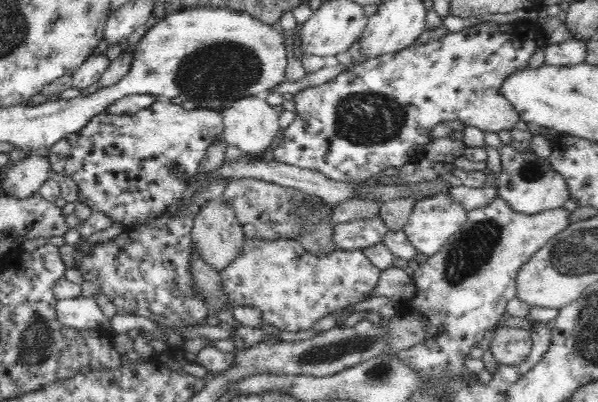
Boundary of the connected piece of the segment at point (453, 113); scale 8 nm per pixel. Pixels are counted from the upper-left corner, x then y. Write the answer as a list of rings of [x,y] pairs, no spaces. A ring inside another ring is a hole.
[[[477,23],[464,28],[460,32],[449,33],[440,39],[434,39],[424,44],[415,42],[409,48],[400,50],[399,52],[381,54],[377,58],[370,58],[365,62],[361,62],[358,66],[353,66],[351,70],[341,72],[333,80],[329,80],[329,82],[318,86],[307,87],[290,96],[295,100],[295,119],[283,130],[284,137],[282,142],[273,149],[274,159],[277,162],[284,162],[291,166],[316,170],[324,174],[327,178],[336,180],[337,182],[365,182],[367,178],[371,178],[371,176],[375,176],[375,174],[387,170],[387,168],[397,168],[397,166],[415,162],[423,157],[425,152],[424,146],[428,145],[429,140],[431,140],[431,130],[437,124],[441,124],[441,122],[461,120],[465,125],[476,126],[482,131],[489,130],[491,134],[498,133],[500,130],[511,130],[514,128],[514,124],[520,119],[520,116],[514,109],[514,106],[502,95],[502,84],[507,80],[509,74],[527,68],[533,53],[547,45],[547,42],[541,42],[541,46],[539,46],[539,42],[531,38],[531,34],[523,34],[521,30],[517,30],[517,24]]]

